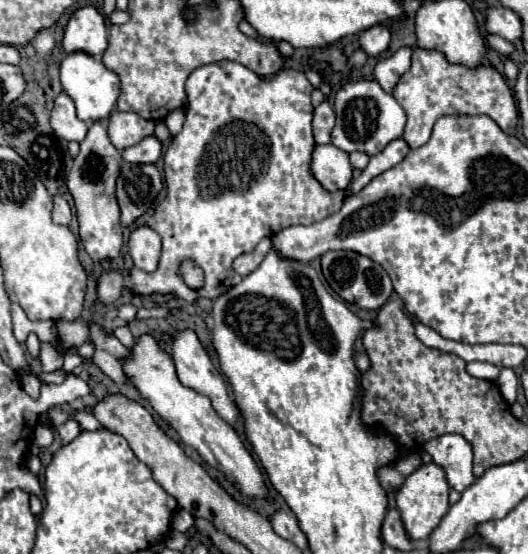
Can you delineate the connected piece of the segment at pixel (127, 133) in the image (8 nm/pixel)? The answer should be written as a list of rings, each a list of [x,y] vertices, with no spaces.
[[[114,108],[108,116],[108,136],[118,150],[134,146],[150,134],[154,134],[154,122],[140,118],[136,112],[120,112]]]

